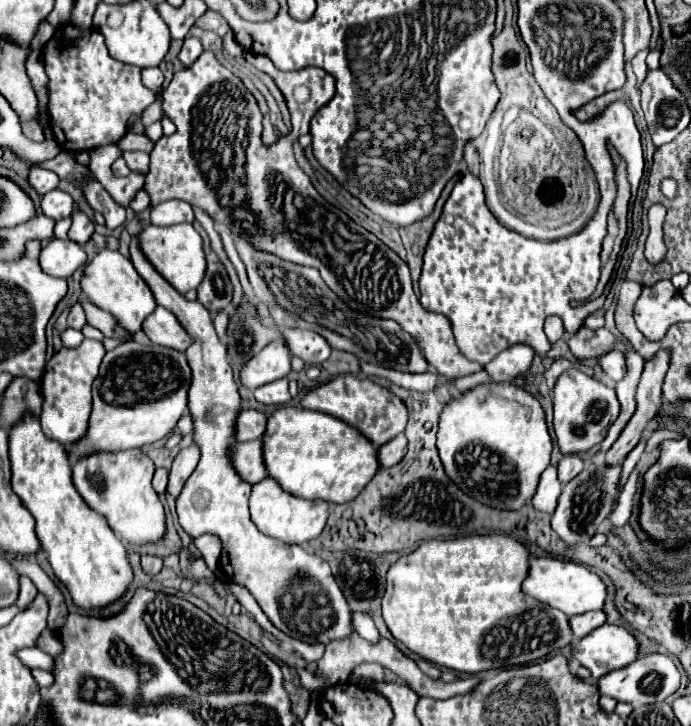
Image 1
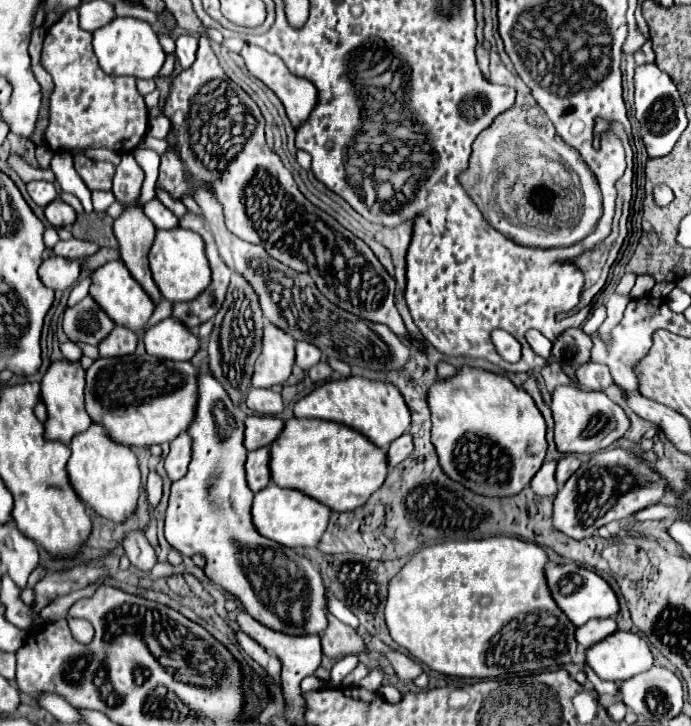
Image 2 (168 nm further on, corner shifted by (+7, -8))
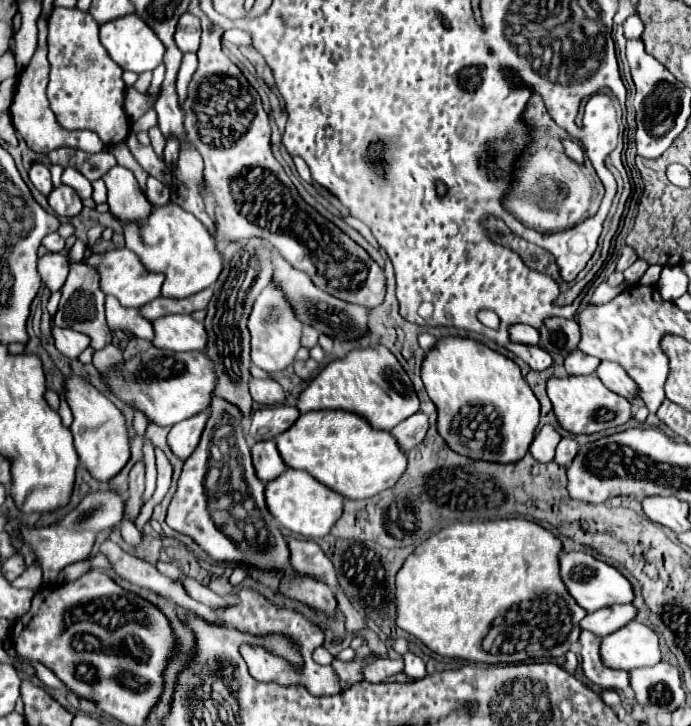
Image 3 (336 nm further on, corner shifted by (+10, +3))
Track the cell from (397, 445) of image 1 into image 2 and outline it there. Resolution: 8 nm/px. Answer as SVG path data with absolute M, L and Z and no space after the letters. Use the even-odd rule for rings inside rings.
M403 434L399 436L387 450L387 462L389 462L389 468L397 466L399 462L403 462L413 450L413 442L411 442L411 436L409 434Z

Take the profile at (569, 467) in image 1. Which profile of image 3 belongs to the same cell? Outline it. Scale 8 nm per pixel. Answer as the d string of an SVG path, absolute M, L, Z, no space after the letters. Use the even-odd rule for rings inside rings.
M566 437L566 439L562 439L562 441L558 443L558 449L556 449L556 457L554 457L554 459L556 459L560 465L570 465L572 459L576 457L576 453L578 453L578 443L576 443L574 439Z

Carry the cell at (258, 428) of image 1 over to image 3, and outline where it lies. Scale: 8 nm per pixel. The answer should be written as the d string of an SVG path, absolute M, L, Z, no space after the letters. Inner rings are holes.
M278 405L278 407L262 407L252 413L248 435L254 441L266 441L274 439L278 433L284 433L292 427L292 423L298 419L300 411L290 405Z

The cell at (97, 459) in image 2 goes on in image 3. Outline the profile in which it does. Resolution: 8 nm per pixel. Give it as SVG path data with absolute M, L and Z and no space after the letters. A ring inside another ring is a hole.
M68 375L64 379L64 399L74 413L74 423L70 427L74 437L76 453L82 465L100 481L108 481L114 477L130 459L130 445L128 445L128 429L122 411L102 395L88 379L78 375Z

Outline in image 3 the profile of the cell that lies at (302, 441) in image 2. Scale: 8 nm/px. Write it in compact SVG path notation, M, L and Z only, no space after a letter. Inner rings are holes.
M350 411L304 413L296 419L296 423L288 431L276 437L276 445L288 467L310 473L320 483L328 485L330 489L344 495L346 499L368 499L368 497L374 497L376 493L382 493L384 489L390 489L404 475L404 469L408 465L406 451L400 449L398 441L392 437L390 431L374 429L364 417L358 417L356 413L350 413Z

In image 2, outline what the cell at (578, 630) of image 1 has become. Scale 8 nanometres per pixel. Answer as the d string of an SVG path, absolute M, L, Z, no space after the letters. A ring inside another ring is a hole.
M597 618L597 620L589 620L587 624L579 626L575 632L575 640L581 648L589 648L595 642L603 640L605 636L609 636L611 632L615 632L617 624L613 618Z

